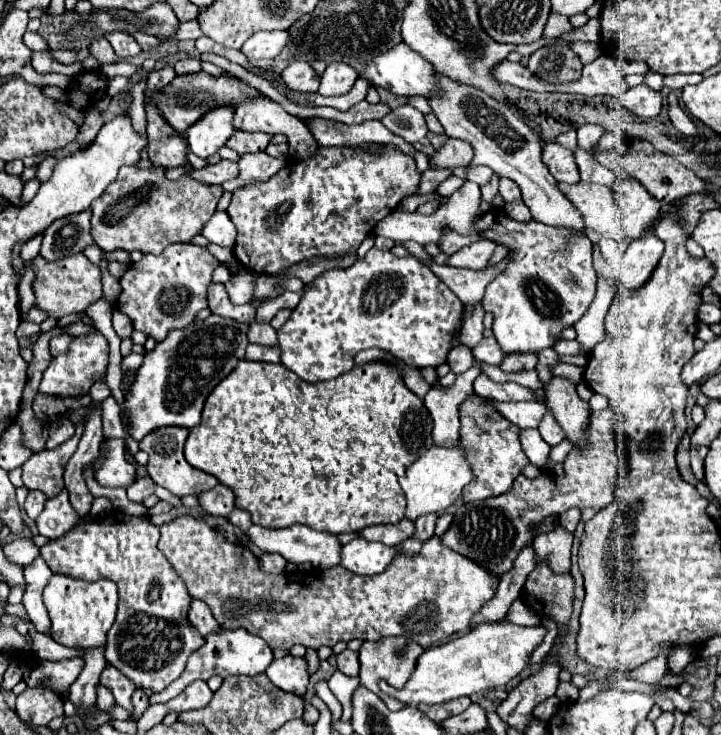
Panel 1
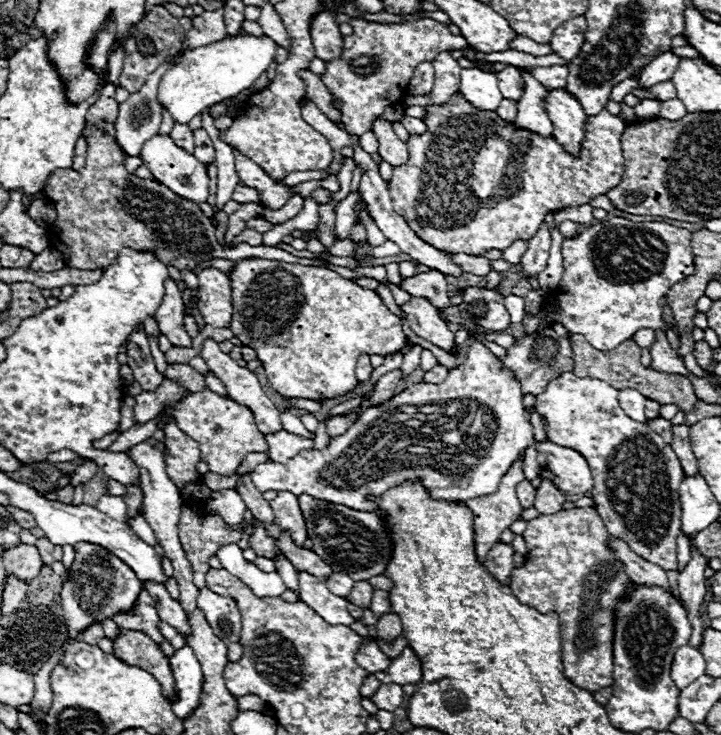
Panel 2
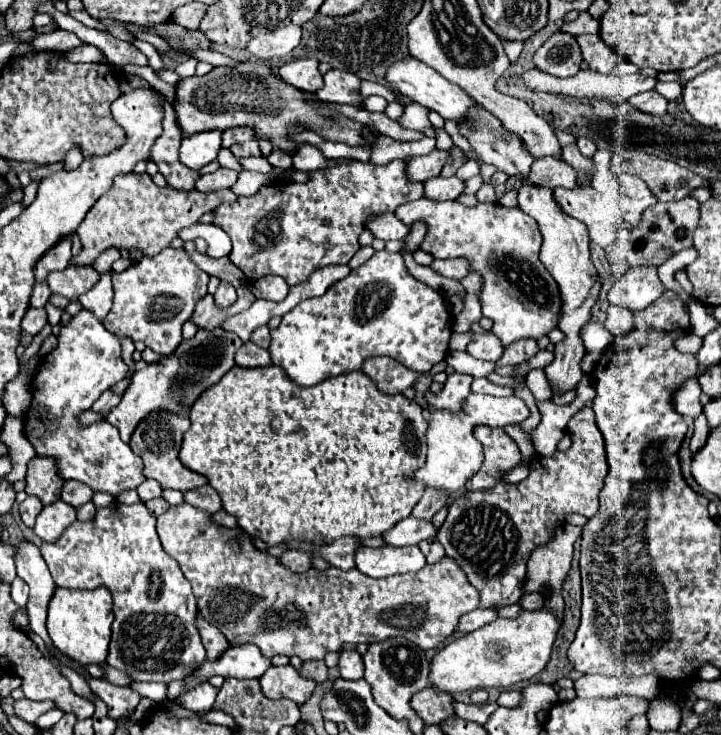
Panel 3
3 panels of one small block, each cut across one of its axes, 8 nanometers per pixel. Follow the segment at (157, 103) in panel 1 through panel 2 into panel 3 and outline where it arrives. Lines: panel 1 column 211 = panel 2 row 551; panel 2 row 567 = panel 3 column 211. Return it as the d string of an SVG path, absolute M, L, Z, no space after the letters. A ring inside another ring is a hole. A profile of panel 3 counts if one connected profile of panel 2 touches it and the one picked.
M244 62L236 68L218 66L206 76L190 76L180 80L176 84L174 110L176 122L184 134L196 134L198 130L214 130L214 126L218 126L220 130L226 130L230 126L254 126L258 130L258 138L270 138L274 142L274 148L280 148L288 154L298 148L298 144L292 144L288 140L292 136L288 132L288 126L292 124L306 126L308 130L314 130L328 140L346 142L352 146L364 144L364 140L360 138L360 122L348 120L326 108L314 108L306 104L304 94L300 90L296 90L294 86L290 88L276 74L272 74L270 66L262 62ZM332 118L338 118L340 122L334 122Z

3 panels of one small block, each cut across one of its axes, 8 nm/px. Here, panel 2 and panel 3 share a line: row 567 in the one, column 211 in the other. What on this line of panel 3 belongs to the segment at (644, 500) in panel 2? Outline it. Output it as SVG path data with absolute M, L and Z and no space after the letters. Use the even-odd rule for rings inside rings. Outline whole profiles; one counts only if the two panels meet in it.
M242 644L230 646L224 654L216 660L204 660L194 672L192 678L196 680L210 680L214 674L224 678L260 678L270 668L270 658L264 656L258 646Z

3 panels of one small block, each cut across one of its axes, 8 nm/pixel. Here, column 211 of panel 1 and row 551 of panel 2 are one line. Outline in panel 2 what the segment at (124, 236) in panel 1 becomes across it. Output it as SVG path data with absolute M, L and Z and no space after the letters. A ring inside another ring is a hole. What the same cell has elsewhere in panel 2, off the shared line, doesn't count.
M200 502L196 504L182 504L182 518L180 518L180 524L178 524L178 532L180 532L180 542L182 542L182 548L186 552L186 558L190 560L192 564L192 570L194 570L194 584L198 588L204 588L204 576L206 572L210 570L210 556L216 556L216 552L226 546L226 544L238 544L240 538L242 538L242 532L240 528L236 526L230 526L226 524L220 516L214 516L210 514L204 504L200 506Z

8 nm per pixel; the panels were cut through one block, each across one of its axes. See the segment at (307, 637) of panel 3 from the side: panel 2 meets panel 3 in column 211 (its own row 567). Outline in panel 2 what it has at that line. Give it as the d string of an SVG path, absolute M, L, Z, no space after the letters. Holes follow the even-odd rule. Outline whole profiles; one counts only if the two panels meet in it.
M572 508L560 510L556 514L540 514L526 524L524 540L528 552L524 556L524 564L512 570L512 592L514 596L532 606L538 612L558 612L560 632L562 632L562 660L564 674L570 682L586 688L588 692L596 692L604 686L612 686L612 608L620 600L624 586L630 582L624 566L612 558L612 552L606 548L608 530L598 516L596 508Z

